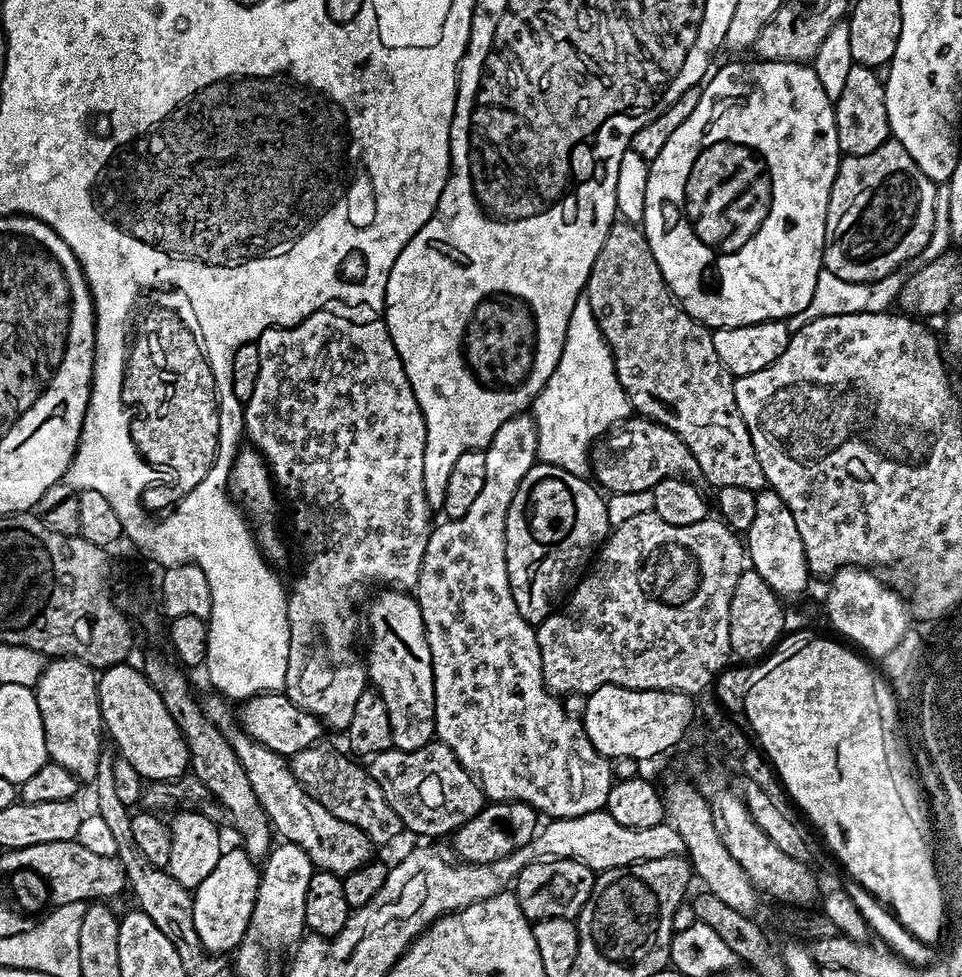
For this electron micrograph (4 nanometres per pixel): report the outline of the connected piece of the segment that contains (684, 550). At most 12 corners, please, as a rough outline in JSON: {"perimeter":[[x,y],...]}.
{"perimeter":[[723,520],[613,527],[535,625],[549,693],[729,667]]}

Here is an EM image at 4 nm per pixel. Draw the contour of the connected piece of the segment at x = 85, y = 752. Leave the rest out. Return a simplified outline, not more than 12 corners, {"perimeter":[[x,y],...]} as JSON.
{"perimeter":[[49,659],[34,691],[49,761],[95,781],[97,669]]}

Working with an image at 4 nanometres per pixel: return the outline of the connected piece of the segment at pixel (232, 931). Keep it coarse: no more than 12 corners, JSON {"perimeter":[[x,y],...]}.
{"perimeter":[[221,851],[192,892],[208,952],[232,954],[254,914],[257,861]]}

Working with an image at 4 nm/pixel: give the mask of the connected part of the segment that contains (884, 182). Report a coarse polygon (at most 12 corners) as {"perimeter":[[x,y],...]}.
{"perimeter":[[894,138],[844,156],[824,268],[874,282],[915,261],[935,182]]}

